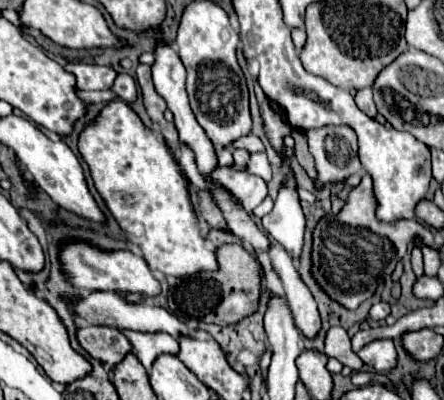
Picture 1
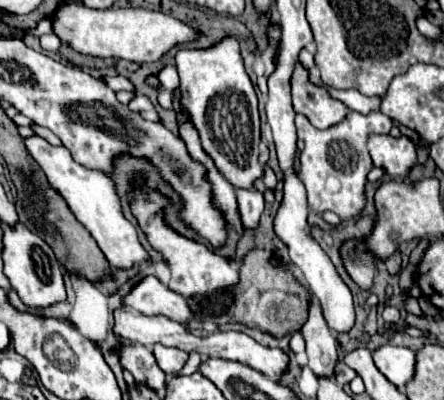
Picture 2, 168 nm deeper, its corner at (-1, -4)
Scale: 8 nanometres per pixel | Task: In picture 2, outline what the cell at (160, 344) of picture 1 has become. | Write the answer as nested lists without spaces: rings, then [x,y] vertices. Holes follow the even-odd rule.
[[[160,343],[154,345],[154,357],[158,367],[166,373],[166,375],[174,375],[180,373],[180,369],[184,367],[184,363],[188,361],[188,353],[174,349],[174,347],[164,347]]]

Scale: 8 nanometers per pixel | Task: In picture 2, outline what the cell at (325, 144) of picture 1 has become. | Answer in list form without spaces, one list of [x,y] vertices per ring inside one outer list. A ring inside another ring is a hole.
[[[380,111],[368,115],[348,113],[342,123],[332,125],[324,131],[312,127],[304,115],[296,115],[298,139],[304,141],[300,153],[300,179],[308,191],[308,207],[316,213],[334,211],[340,219],[354,219],[364,207],[364,183],[372,169],[372,161],[366,149],[366,137],[370,133],[388,133],[392,129],[392,119]]]

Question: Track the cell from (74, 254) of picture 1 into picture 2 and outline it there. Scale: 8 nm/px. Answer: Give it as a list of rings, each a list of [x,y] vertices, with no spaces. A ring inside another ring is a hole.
[[[154,275],[140,279],[122,297],[122,303],[144,315],[166,315],[180,323],[186,323],[192,319],[188,301],[180,293],[176,293],[170,287],[166,287],[164,283],[160,283]]]

